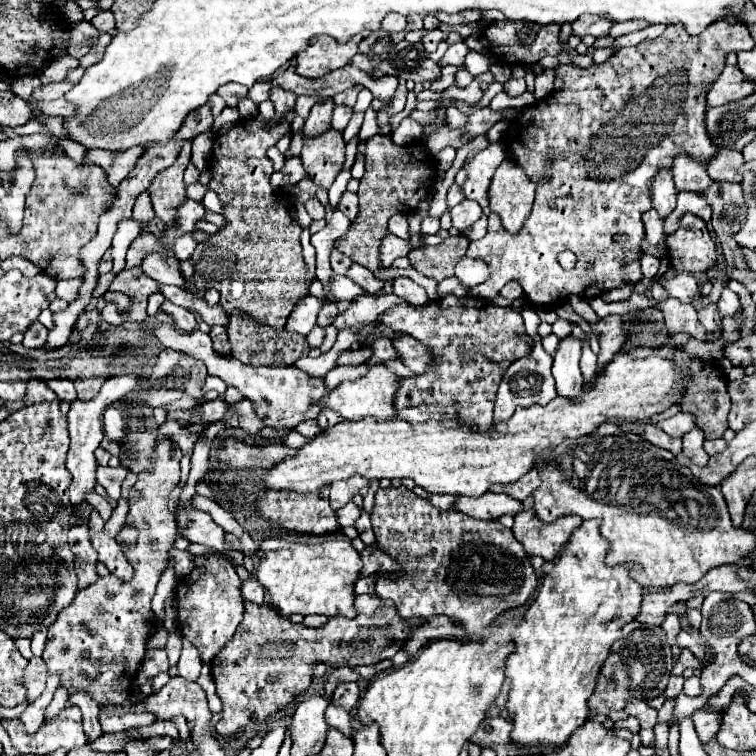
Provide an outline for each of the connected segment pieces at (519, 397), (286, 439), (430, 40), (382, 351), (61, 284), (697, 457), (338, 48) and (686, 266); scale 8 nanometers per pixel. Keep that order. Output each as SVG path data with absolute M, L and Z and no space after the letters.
M524 309L522 311L522 317L524 317L524 325L526 325L526 333L534 339L534 345L532 345L532 351L530 355L514 361L502 381L500 381L500 389L498 389L498 395L496 395L496 403L494 403L494 421L506 421L510 419L510 415L514 413L516 407L530 407L534 403L538 405L546 405L550 403L558 393L556 393L556 385L554 385L554 377L552 377L552 357L542 349L542 339L538 335L538 325L540 325L540 319L536 315L534 309Z
M293 430L292 432L290 432L289 434L287 434L283 437L282 442L285 445L288 445L288 447L296 449L296 448L299 448L299 447L305 445L310 440L311 440L310 438L306 438L306 437L300 435L295 430Z
M439 29L429 30L423 37L422 44L427 53L432 53L437 49L440 42L445 41L448 37L448 32L443 32Z
M380 337L380 339L376 339L374 343L372 343L372 357L370 357L370 361L368 361L368 365L372 367L372 365L378 365L378 363L386 363L386 361L390 361L390 359L400 359L398 357L398 353L396 353L396 349L394 349L394 345L386 339L386 337Z
M82 277L58 280L55 289L56 296L70 303L78 297L81 284Z
M694 427L692 431L688 431L684 437L682 437L682 443L684 443L684 447L682 447L682 453L694 463L694 465L706 465L708 463L708 455L706 455L706 451L702 449L702 443L704 443L704 433L698 429L698 427Z
M321 35L321 37L323 37L321 41L319 37L317 40L311 39L307 49L296 55L296 73L306 79L324 77L326 73L350 63L350 59L358 51L358 43L362 41L362 35L354 35L348 43L340 45L330 36Z
M692 213L680 219L680 227L666 239L666 247L670 249L668 261L676 271L704 273L718 263L718 251L706 223Z

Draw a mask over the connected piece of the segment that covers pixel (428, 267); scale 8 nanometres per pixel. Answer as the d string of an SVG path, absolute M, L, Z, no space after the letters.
M464 235L448 237L442 245L434 247L422 247L416 251L408 253L408 259L416 271L422 275L434 279L434 281L444 281L454 275L454 265L458 259L466 255L468 249L468 239Z

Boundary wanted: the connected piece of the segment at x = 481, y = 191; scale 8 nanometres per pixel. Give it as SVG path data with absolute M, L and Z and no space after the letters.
M492 143L484 151L480 151L472 161L466 161L464 169L468 171L468 179L464 183L466 199L476 201L480 207L488 207L488 187L492 183L492 175L496 167L504 161L504 145Z

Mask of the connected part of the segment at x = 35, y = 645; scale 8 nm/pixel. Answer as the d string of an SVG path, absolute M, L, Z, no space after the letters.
M46 627L44 629L40 629L40 631L36 631L34 633L34 637L32 637L32 651L34 651L34 655L42 655L44 653L44 647L46 647Z

